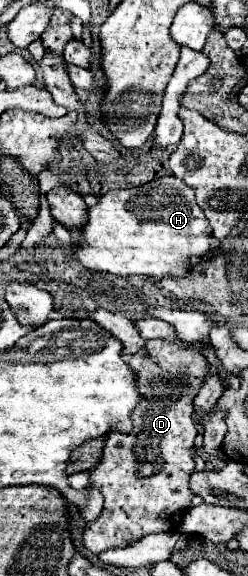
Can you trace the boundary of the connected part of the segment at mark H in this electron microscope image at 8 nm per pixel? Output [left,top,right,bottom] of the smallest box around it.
[74,177,212,277]

